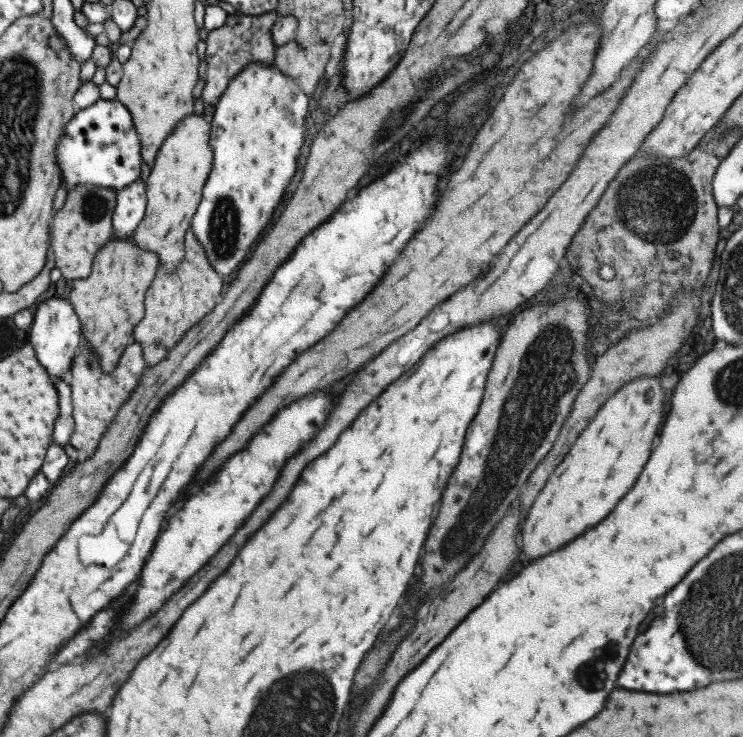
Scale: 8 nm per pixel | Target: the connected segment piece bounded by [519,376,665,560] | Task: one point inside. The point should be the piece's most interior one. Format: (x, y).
(603, 462)

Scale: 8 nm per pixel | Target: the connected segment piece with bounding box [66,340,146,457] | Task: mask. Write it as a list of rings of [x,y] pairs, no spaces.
[[[81,340],[78,345],[77,354],[73,356],[71,368],[67,374],[67,383],[70,386],[70,400],[72,405],[73,430],[69,437],[68,444],[83,450],[86,456],[90,457],[98,444],[103,431],[106,431],[107,425],[112,423],[116,412],[125,404],[125,400],[131,395],[136,387],[143,370],[146,369],[145,361],[141,356],[141,345],[137,342],[129,344],[121,357],[118,358],[113,372],[105,374],[99,368],[98,357],[91,352],[89,344]]]

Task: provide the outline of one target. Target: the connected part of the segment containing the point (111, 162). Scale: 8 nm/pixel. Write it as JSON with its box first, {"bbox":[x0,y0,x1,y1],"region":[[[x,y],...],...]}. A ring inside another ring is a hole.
{"bbox":[56,98,141,192],"region":[[[116,98],[99,99],[87,108],[75,110],[57,139],[56,162],[66,192],[83,183],[117,192],[139,177],[141,161],[139,138],[131,115]]]}

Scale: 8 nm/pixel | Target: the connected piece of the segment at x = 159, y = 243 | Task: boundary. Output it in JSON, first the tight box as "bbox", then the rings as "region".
{"bbox":[130,116,212,271],"region":[[[186,116],[163,140],[157,149],[150,172],[144,181],[146,205],[143,218],[130,235],[141,250],[157,255],[159,265],[172,271],[183,258],[184,236],[201,198],[201,189],[212,165],[209,147],[210,123],[202,117]]]}

